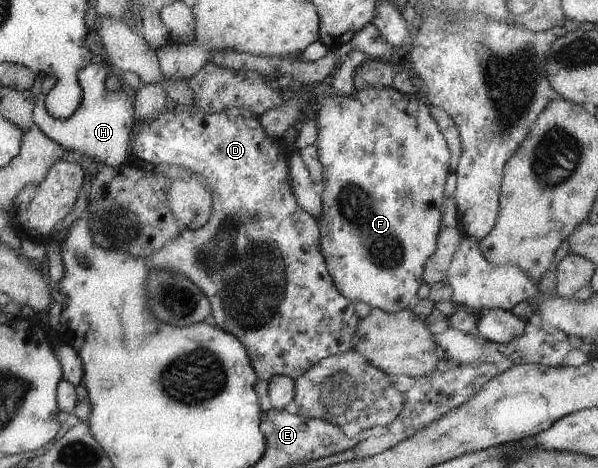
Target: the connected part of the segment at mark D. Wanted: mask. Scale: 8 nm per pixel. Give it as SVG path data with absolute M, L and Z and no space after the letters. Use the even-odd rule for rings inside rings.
M172 104L163 108L163 110L159 110L151 120L136 121L133 142L131 143L131 155L135 158L148 162L150 165L179 166L183 170L193 172L201 182L207 184L213 200L211 216L207 224L195 230L186 229L175 240L167 242L163 248L155 251L155 254L147 259L148 270L149 268L151 270L155 270L155 268L165 270L167 268L169 272L175 272L175 274L181 274L181 276L189 278L207 296L207 300L211 304L212 314L210 322L227 331L227 334L233 334L247 348L247 354L249 354L251 366L253 366L255 374L261 380L265 380L265 382L277 375L285 375L292 379L299 378L301 374L305 374L309 370L309 367L315 366L317 362L321 362L321 359L329 355L339 355L352 350L353 342L351 340L353 340L353 334L355 334L359 322L359 318L355 314L355 303L345 298L337 290L327 270L325 257L320 249L321 233L319 220L313 218L311 214L307 214L299 206L299 203L295 200L295 196L293 196L288 163L292 150L292 146L289 146L283 138L271 138L267 132L263 132L258 116L255 116L253 112L249 112L249 110L245 110L244 108L228 108L223 110L223 112L207 114L207 112L203 112L203 110L196 107L176 106Z

